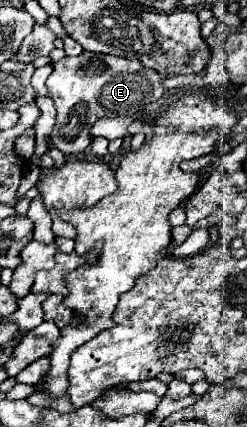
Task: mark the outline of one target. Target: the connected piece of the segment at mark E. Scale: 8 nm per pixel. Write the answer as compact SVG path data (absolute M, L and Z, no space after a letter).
M83 51L77 57L63 57L53 65L53 73L47 79L49 97L55 101L55 109L57 109L57 125L49 137L49 145L61 149L65 155L83 153L91 145L91 127L97 119L143 113L149 103L157 101L161 95L167 93L163 81L165 81L165 75L161 75L155 69L147 69L139 61L131 61L131 59L87 53L87 51Z

